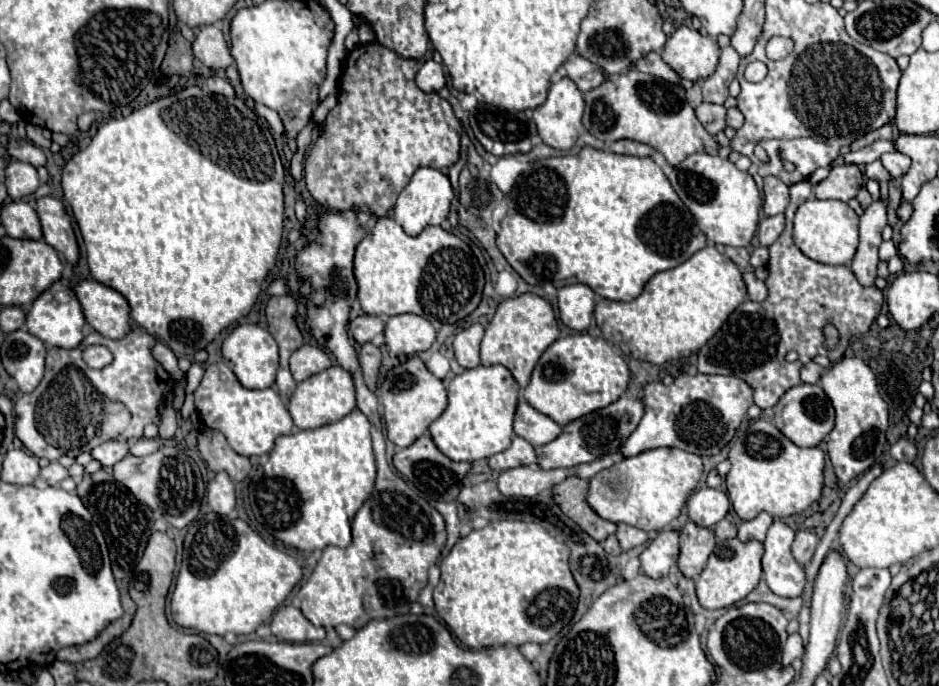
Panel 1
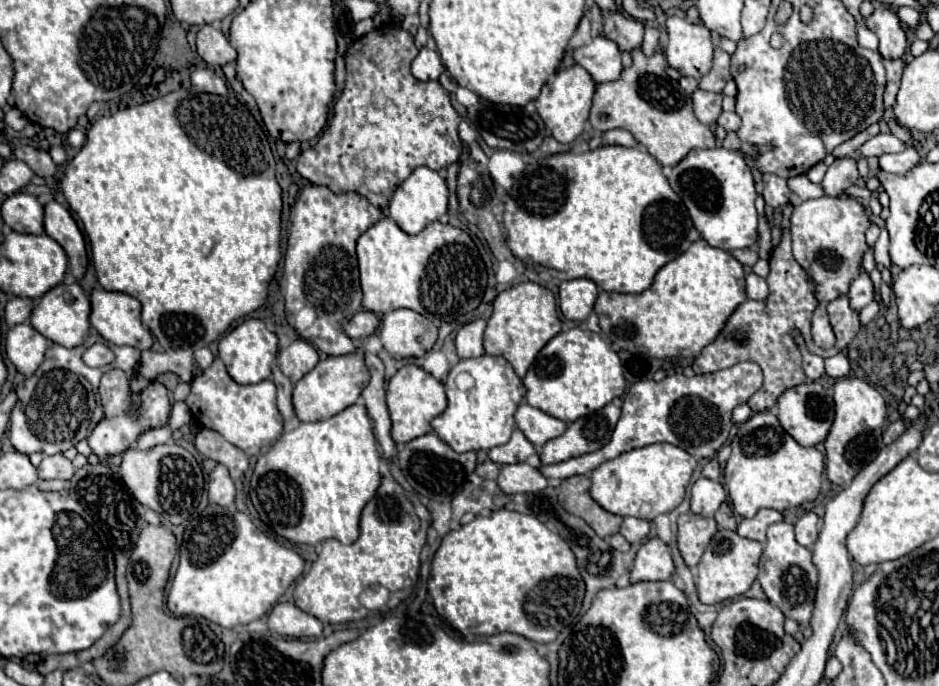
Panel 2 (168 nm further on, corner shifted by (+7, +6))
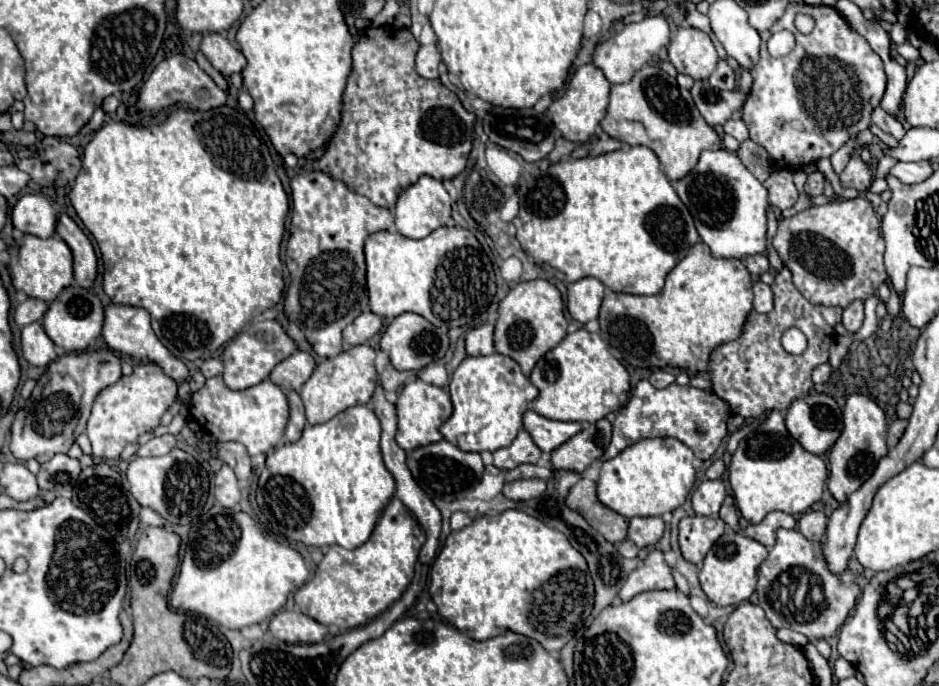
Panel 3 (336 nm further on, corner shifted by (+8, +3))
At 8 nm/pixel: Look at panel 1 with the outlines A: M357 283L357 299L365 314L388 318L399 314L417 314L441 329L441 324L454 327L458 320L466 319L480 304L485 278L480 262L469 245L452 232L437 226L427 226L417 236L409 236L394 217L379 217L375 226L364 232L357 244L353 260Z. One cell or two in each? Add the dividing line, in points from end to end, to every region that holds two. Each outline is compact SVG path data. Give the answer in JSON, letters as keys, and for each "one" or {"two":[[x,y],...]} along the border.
{"A":"one"}

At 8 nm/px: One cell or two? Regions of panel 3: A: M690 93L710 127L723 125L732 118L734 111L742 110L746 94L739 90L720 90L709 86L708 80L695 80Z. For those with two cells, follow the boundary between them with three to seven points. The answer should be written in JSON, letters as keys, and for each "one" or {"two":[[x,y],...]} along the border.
{"A":"one"}

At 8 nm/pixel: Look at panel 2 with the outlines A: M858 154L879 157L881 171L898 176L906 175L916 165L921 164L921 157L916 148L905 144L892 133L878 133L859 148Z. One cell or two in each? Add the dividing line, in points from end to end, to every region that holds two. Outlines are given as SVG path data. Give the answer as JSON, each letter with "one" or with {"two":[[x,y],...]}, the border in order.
{"A":{"two":[[909,147],[898,152],[883,153],[879,157]]}}

